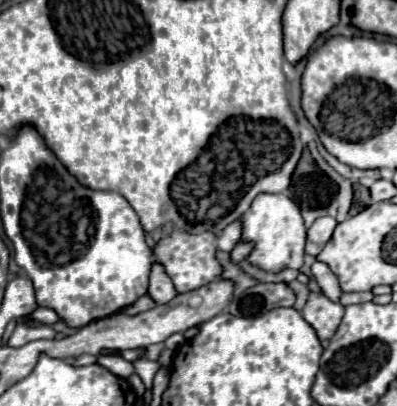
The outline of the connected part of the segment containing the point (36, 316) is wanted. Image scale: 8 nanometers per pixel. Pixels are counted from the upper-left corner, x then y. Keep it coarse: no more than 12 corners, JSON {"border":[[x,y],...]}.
{"border":[[37,307],[25,317],[35,323],[55,323],[57,313],[53,309]]}

